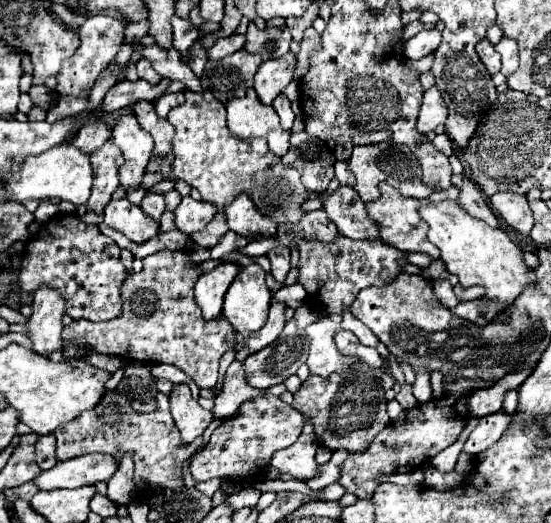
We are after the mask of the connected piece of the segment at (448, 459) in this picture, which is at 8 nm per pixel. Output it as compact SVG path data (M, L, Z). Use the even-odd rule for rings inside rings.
M470 416L469 420L467 418L466 426L457 441L432 458L430 460L431 465L443 473L453 471L464 443L480 420L481 418L474 418L473 416Z

